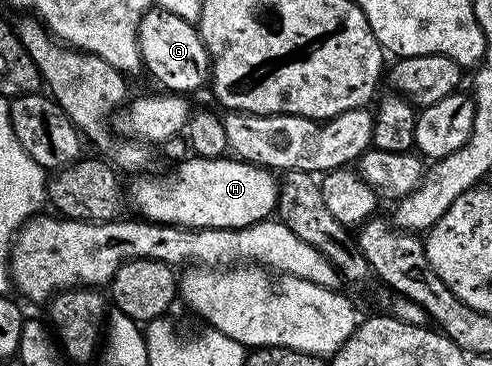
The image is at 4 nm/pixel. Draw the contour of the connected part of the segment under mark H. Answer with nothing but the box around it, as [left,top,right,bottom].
[125,155,280,229]

